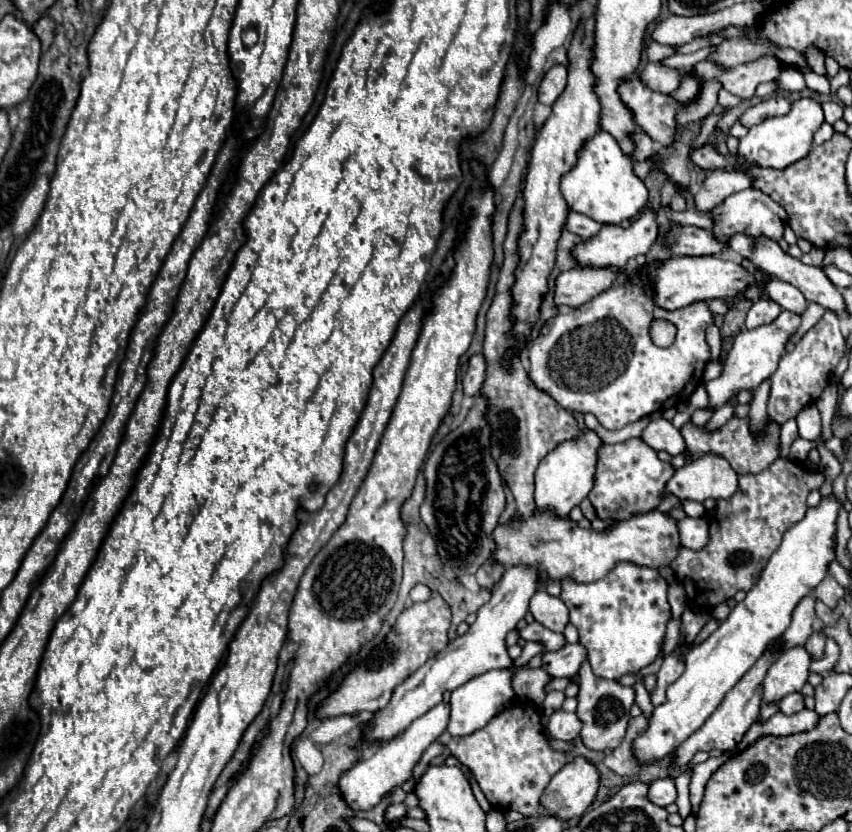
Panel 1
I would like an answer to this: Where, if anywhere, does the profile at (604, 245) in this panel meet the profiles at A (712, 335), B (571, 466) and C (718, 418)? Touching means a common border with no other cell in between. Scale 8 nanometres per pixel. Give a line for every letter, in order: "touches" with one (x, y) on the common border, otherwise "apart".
A: apart
B: apart
C: apart

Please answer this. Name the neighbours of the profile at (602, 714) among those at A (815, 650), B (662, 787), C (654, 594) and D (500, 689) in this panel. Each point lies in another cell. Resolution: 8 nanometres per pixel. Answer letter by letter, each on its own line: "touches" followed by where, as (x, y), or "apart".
A: apart
B: apart
C: touches (599, 676)
D: apart

